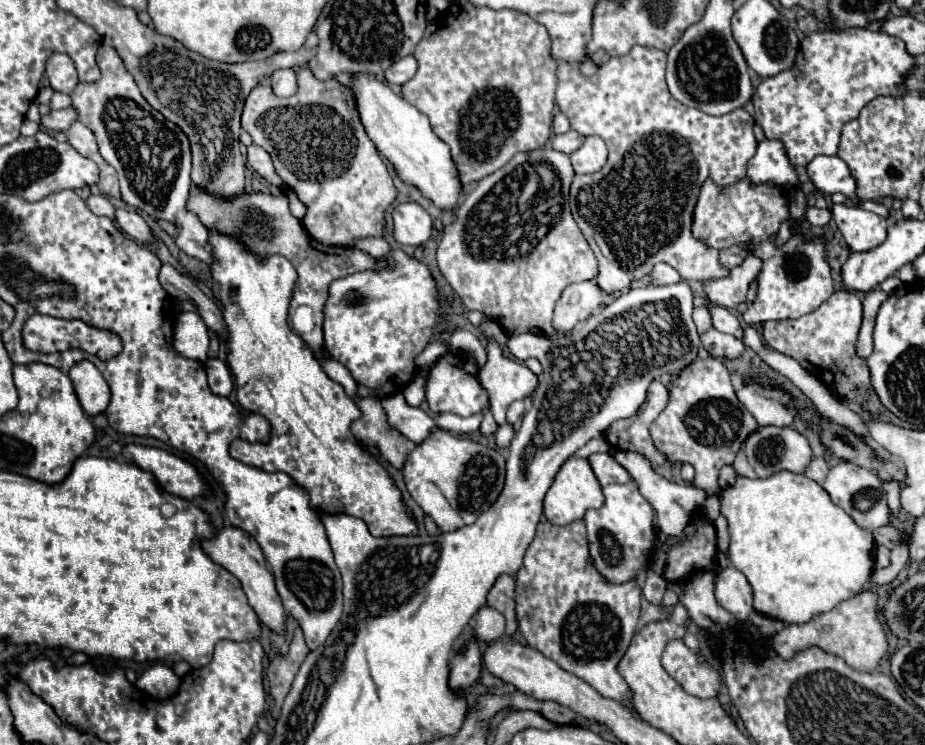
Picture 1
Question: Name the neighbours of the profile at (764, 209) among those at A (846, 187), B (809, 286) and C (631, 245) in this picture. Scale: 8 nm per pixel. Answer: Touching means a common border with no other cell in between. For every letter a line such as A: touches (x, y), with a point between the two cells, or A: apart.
A: apart
B: touches (747, 241)
C: touches (697, 202)

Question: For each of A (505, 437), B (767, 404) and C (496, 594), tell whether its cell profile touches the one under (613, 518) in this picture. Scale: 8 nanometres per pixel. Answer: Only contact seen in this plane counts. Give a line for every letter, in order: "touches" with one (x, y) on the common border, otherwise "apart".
A: apart
B: apart
C: apart

